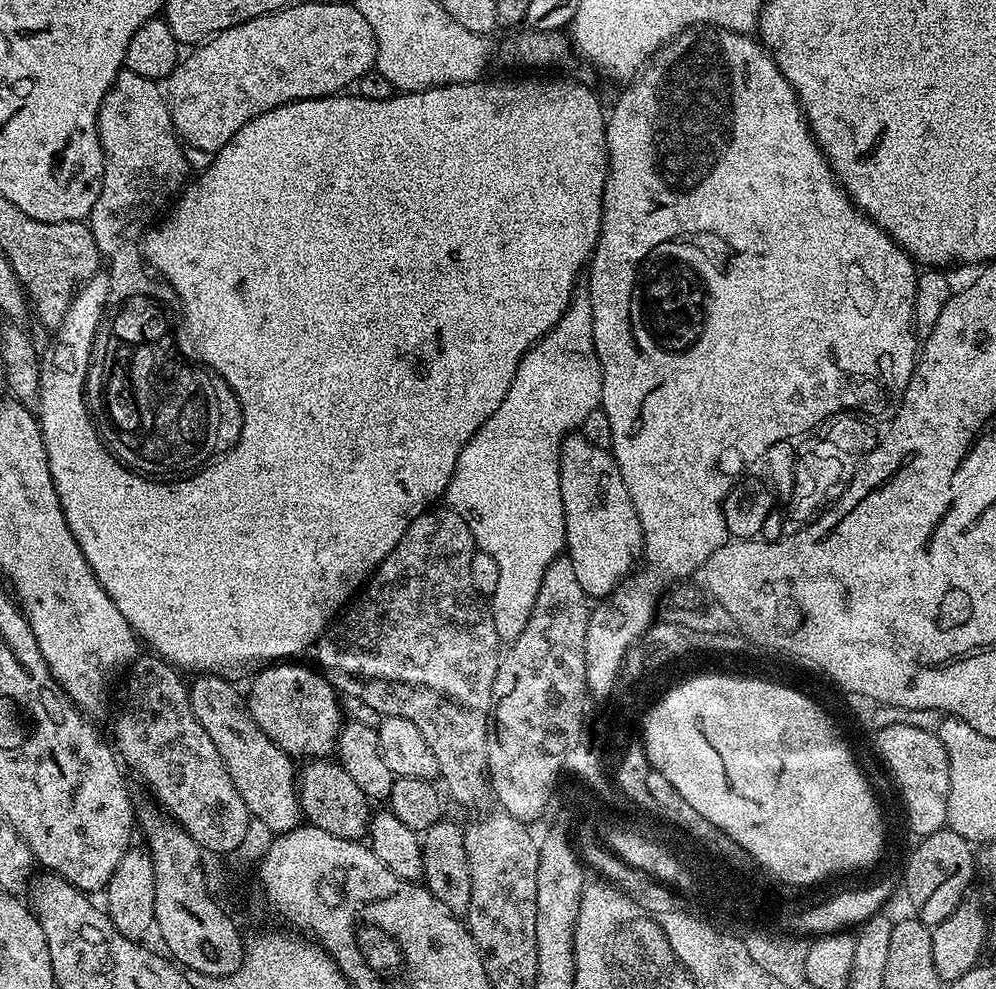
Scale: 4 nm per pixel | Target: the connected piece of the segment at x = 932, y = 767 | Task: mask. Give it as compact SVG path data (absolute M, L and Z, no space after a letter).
M891 724L879 729L875 736L876 752L880 755L881 762L888 767L888 772L900 791L909 830L916 838L923 838L945 827L950 798L950 762L946 758L946 748L936 733L918 730L918 726Z

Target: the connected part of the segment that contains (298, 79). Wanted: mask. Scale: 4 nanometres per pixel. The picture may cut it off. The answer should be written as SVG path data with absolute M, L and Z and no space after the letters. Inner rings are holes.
M355 3L348 4L292 4L280 9L278 12L271 12L258 18L250 18L230 30L222 30L218 35L211 37L207 42L193 47L188 57L181 59L176 69L168 75L166 81L166 99L168 109L172 115L172 127L176 129L176 135L187 146L198 147L203 152L217 153L246 122L258 118L258 114L266 114L266 110L274 110L283 104L289 104L295 100L309 100L310 98L322 98L323 96L334 96L345 91L347 84L355 85L361 76L373 71L376 66L376 39L374 30L370 30L370 22L362 18L362 14L356 9Z

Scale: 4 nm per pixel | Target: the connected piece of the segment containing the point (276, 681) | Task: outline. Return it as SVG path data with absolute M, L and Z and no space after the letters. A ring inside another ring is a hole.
M273 662L261 667L251 677L252 685L246 688L246 703L258 730L293 758L328 758L335 753L336 739L342 727L342 700L332 684L315 667L307 668L300 662Z

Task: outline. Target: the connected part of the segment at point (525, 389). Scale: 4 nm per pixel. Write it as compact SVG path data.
M576 294L573 295L571 304L568 305L559 322L543 338L536 341L532 345L532 349L522 358L522 362L514 374L514 382L510 382L510 390L506 394L506 398L502 398L502 406L498 406L498 410L494 410L494 414L490 414L488 421L474 433L470 442L466 442L466 446L458 454L454 474L448 483L446 504L447 507L453 508L459 514L462 522L466 522L466 526L470 526L470 534L476 540L477 549L490 554L490 558L494 558L494 562L498 562L500 588L490 597L490 607L494 618L494 630L498 630L501 641L516 640L518 634L522 634L522 630L526 630L526 622L530 622L530 610L534 610L534 598L538 598L538 586L542 586L542 574L546 574L548 567L565 551L564 511L562 510L562 490L560 489L560 443L563 442L565 436L575 433L581 427L591 411L600 407L601 398L602 370L596 347L592 341L592 301L587 295Z

